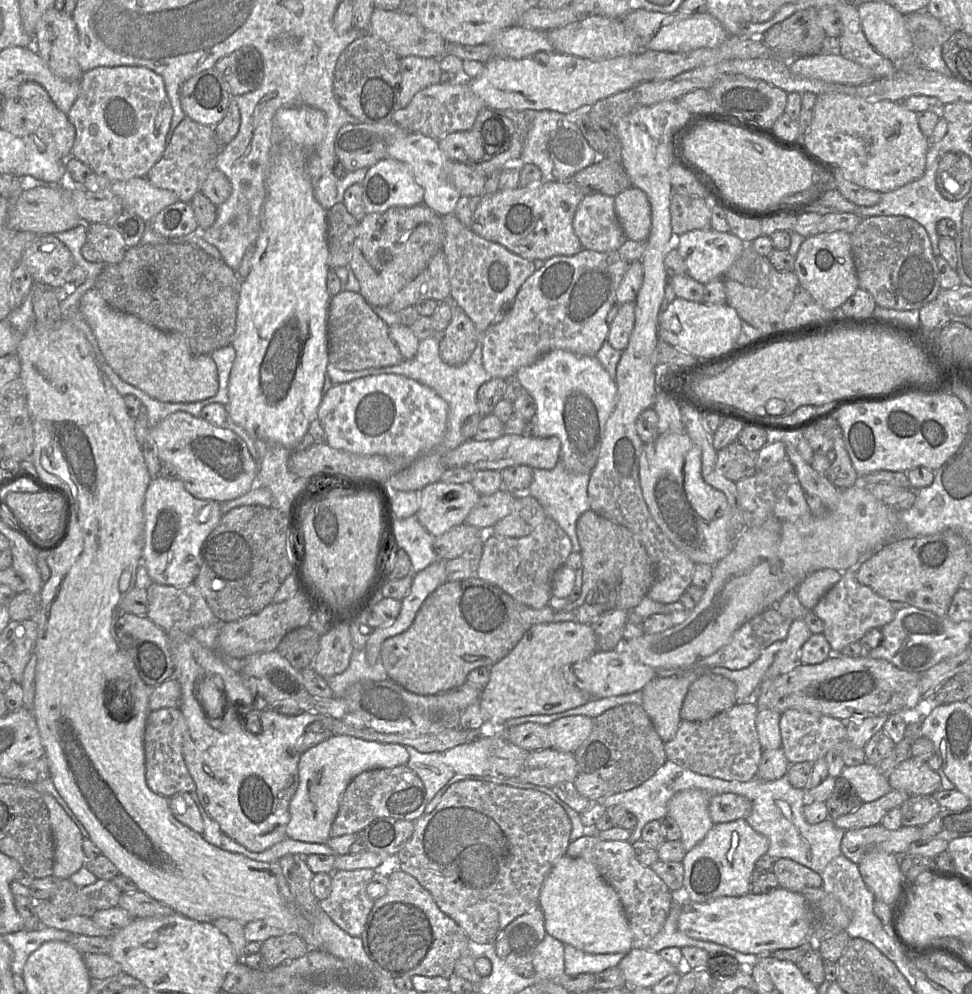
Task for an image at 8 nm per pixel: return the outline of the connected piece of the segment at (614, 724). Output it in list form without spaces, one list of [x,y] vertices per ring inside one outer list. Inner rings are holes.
[[[628,703],[608,709],[593,719],[589,737],[574,752],[579,773],[593,774],[604,780],[609,793],[620,793],[638,787],[651,778],[666,760],[664,743],[641,705]]]

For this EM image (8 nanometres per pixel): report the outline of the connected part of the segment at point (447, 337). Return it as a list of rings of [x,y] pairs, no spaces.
[[[452,300],[452,317],[449,325],[438,335],[439,356],[441,360],[453,367],[458,367],[467,362],[472,355],[480,333],[473,321]]]

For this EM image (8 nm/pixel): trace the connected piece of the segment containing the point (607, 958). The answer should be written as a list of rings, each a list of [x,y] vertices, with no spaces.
[[[570,944],[564,945],[565,973],[597,974],[619,965],[626,953],[591,954],[581,951]]]

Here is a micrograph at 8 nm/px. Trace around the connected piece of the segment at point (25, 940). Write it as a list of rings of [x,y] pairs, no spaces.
[[[41,926],[36,930],[21,930],[3,935],[4,940],[13,950],[13,960],[11,970],[13,974],[22,976],[25,963],[35,950],[43,943],[49,941],[66,941],[70,936],[70,932]]]

